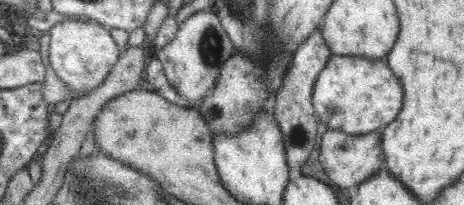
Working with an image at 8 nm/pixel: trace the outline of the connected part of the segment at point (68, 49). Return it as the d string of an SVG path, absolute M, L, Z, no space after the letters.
M66 18L55 23L47 33L49 34L48 61L53 72L73 93L71 99L98 87L118 61L120 49L112 40L108 28L96 22Z

